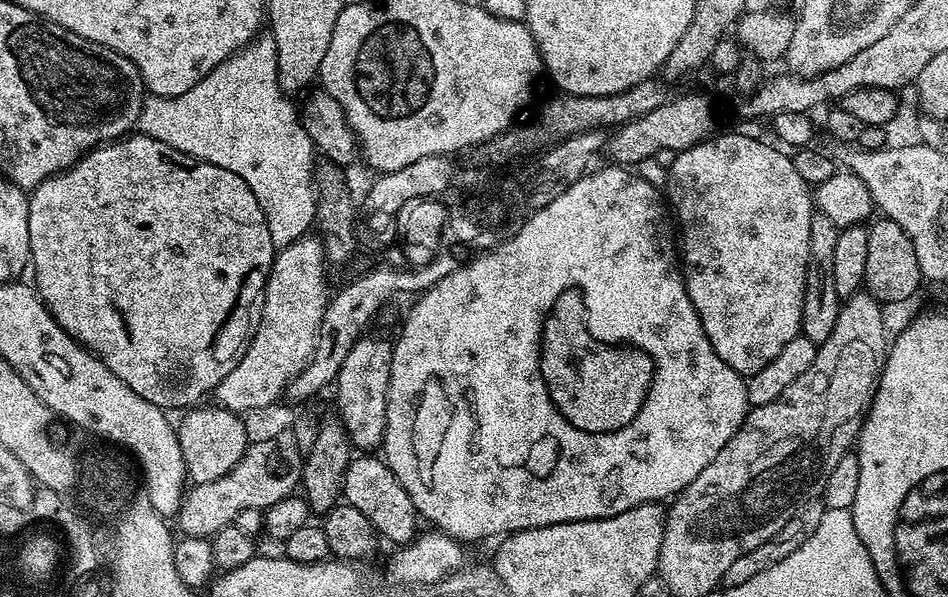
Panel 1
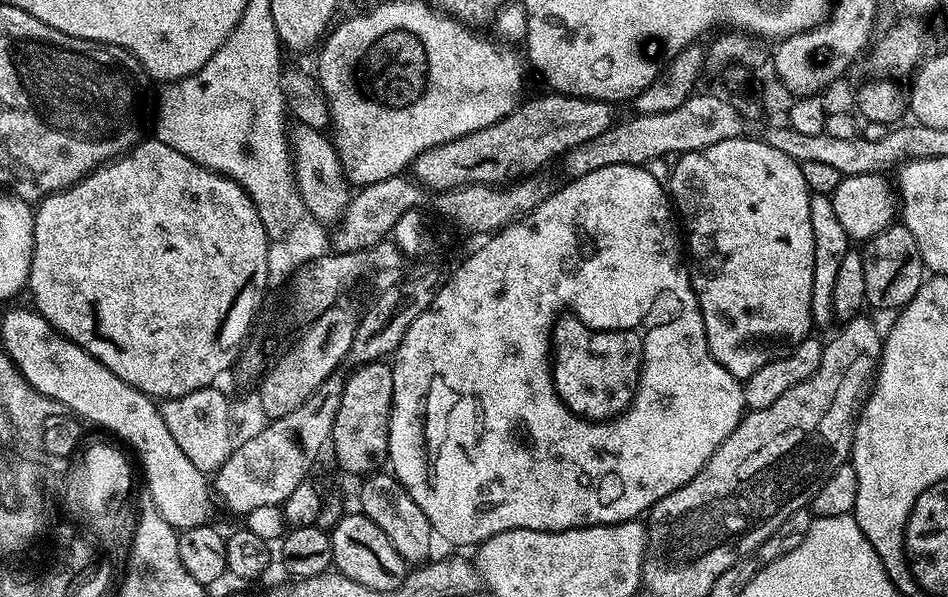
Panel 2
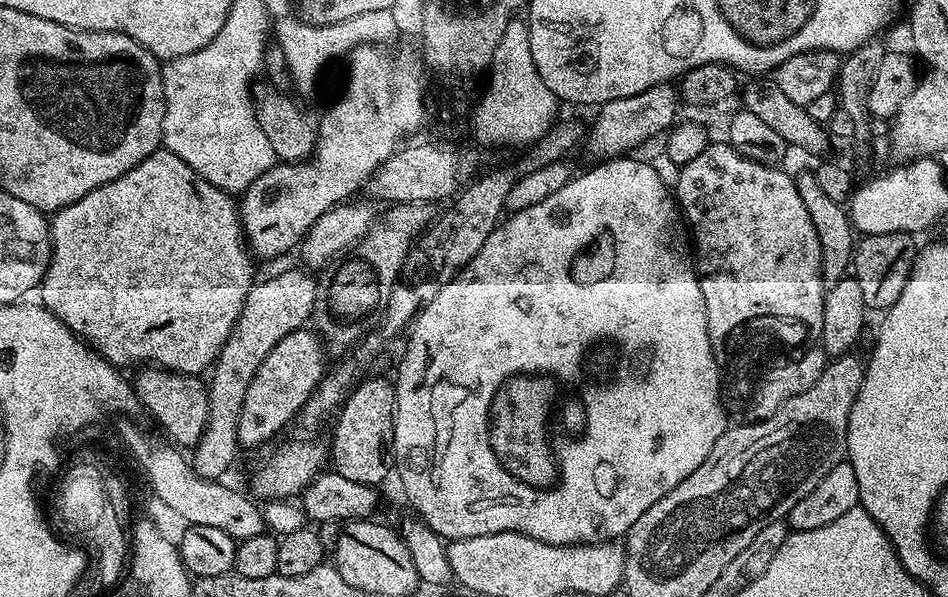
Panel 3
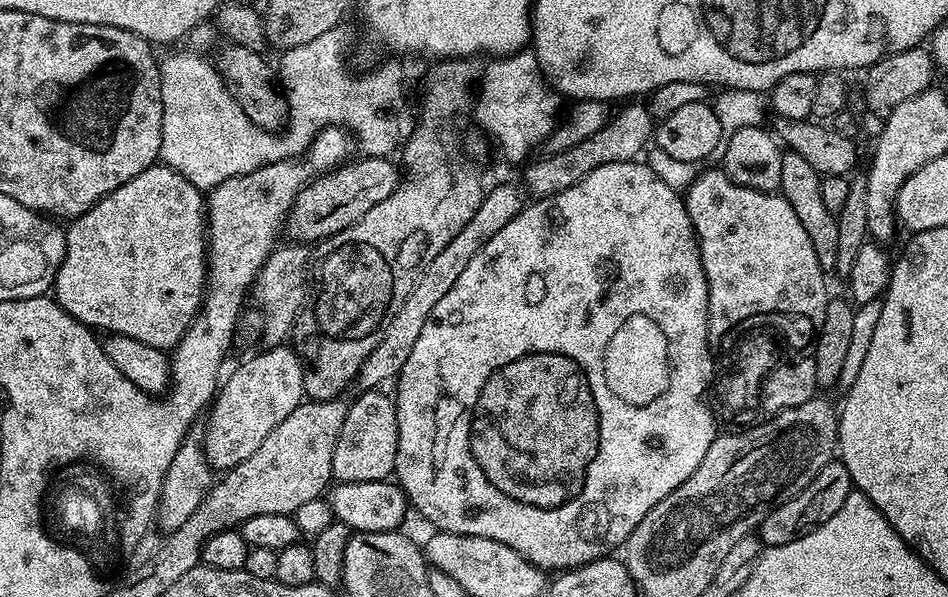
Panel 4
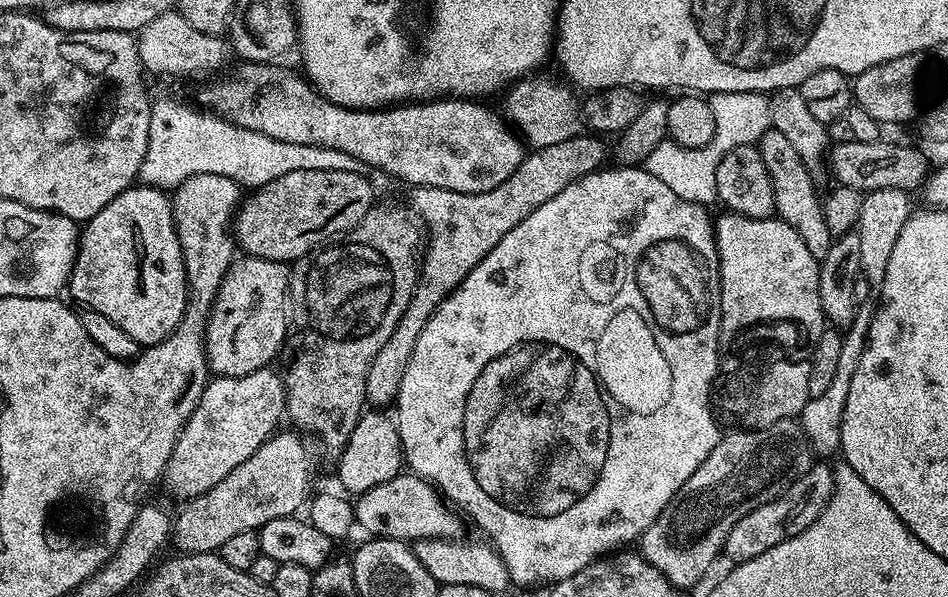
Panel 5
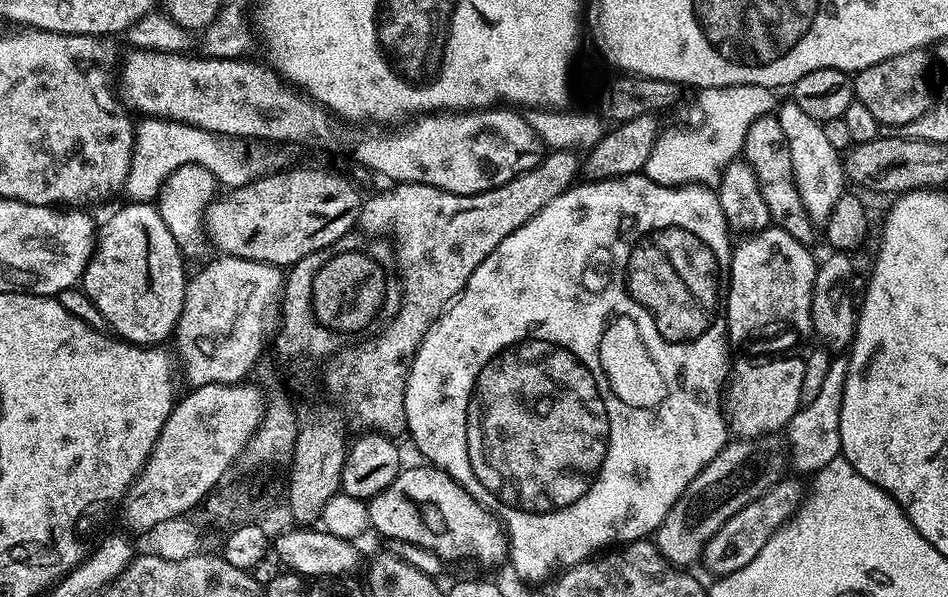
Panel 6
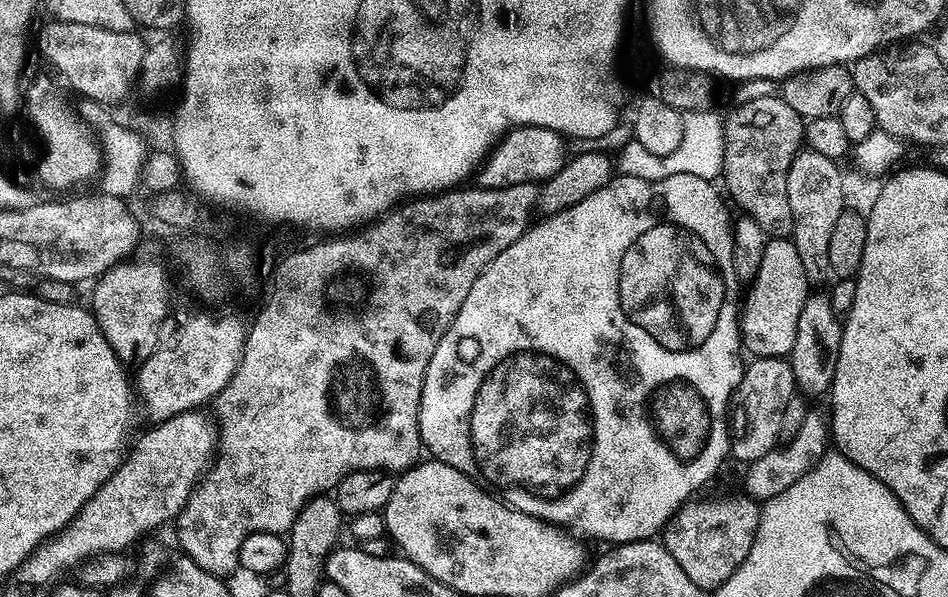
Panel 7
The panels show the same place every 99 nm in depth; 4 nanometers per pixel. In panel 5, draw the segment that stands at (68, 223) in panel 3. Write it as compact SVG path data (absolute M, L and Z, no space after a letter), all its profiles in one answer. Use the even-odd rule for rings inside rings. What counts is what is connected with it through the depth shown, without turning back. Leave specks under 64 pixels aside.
M133 186L118 194L82 228L67 291L85 309L110 318L141 346L160 344L180 324L188 307L184 255L172 223L167 191Z

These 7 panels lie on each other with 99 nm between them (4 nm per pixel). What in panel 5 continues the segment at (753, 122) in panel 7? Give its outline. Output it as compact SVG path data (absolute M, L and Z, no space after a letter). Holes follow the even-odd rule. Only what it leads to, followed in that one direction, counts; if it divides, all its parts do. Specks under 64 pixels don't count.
M769 128L768 133L758 141L758 147L774 186L775 215L798 230L798 238L806 242L806 250L810 250L816 260L826 258L826 250L830 250L834 237L830 226L826 226L822 196L816 193L816 186L812 182L813 173L802 162L798 150L794 150L790 138L786 138L786 134L777 128Z

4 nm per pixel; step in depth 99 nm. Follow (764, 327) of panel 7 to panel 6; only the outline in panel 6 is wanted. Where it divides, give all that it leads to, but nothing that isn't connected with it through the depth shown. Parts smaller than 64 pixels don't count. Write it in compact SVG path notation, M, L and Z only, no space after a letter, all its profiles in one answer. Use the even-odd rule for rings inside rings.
M769 226L749 235L732 250L732 269L728 275L728 294L726 297L726 315L728 318L729 345L744 344L747 340L756 340L759 336L776 336L789 328L800 336L808 336L812 331L812 291L818 267L817 257L812 257L812 248L790 238L786 230Z

